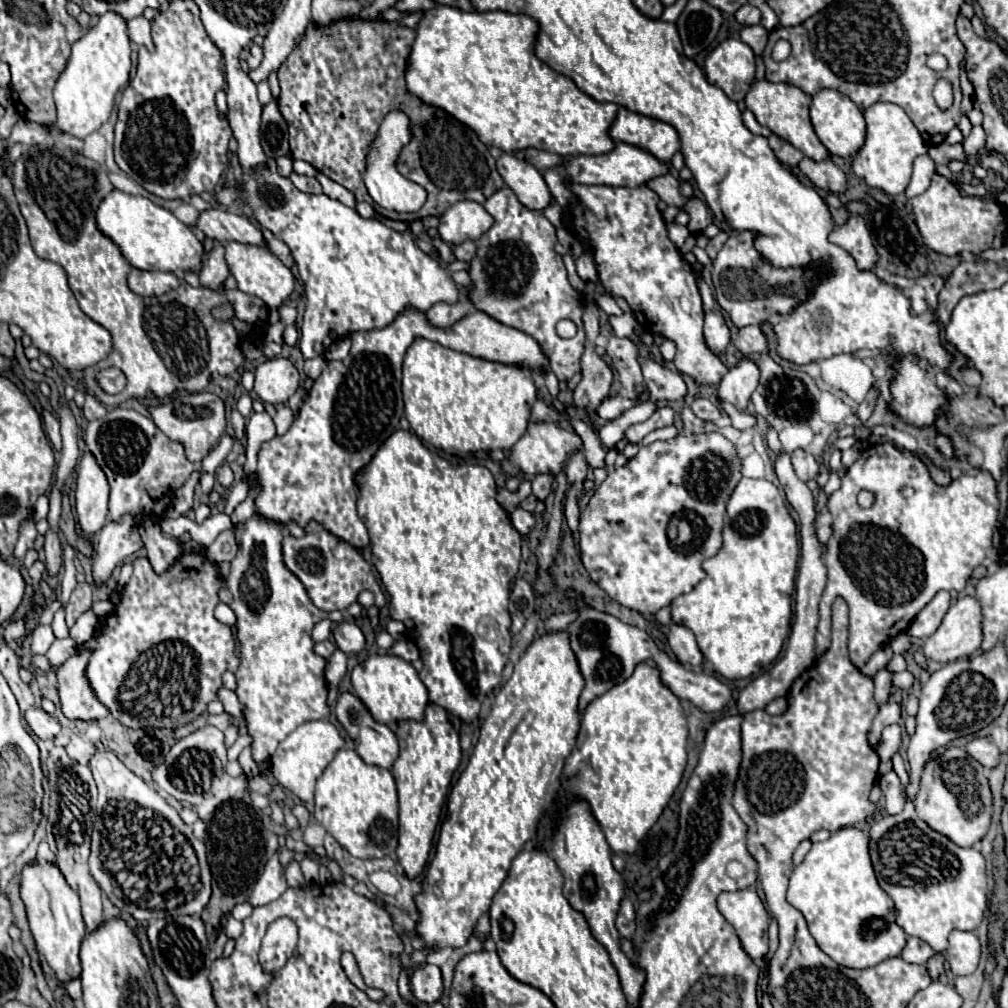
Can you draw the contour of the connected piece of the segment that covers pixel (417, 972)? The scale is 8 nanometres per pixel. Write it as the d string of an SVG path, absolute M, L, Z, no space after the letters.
M423 964L423 966L417 966L411 974L411 980L409 980L409 986L411 986L411 992L417 1000L421 1002L427 1002L427 1004L433 1004L441 998L443 994L443 982L441 982L441 970L433 964Z

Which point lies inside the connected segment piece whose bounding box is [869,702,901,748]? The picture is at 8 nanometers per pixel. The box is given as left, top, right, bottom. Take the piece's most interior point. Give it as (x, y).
(890, 713)

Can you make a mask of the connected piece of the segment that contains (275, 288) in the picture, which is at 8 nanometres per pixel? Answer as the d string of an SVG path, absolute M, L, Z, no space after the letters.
M227 242L225 260L229 264L229 272L237 280L237 288L245 294L261 298L269 308L279 308L289 298L289 294L293 292L295 278L293 278L291 270L287 266L283 266L281 260L273 252L269 252L265 246Z

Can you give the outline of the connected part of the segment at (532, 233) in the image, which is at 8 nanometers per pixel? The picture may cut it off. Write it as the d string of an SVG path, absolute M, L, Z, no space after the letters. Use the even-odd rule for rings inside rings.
M507 186L487 198L483 206L495 218L495 224L477 240L477 252L469 262L469 300L479 312L533 336L547 354L551 372L559 380L569 380L581 370L579 360L585 342L581 316L585 300L583 294L569 284L563 260L555 252L557 232L541 212L525 210ZM563 318L577 324L577 336L571 340L561 338L555 330Z

